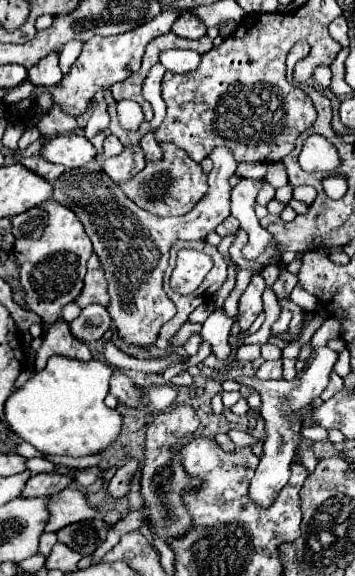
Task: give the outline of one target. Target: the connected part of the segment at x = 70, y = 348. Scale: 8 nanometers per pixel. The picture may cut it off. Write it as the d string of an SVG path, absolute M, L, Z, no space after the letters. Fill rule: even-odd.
M56 322L46 330L44 344L36 352L36 372L40 372L50 356L66 356L66 358L76 358L76 360L92 360L90 348L86 342L78 340L72 336L70 326L66 322Z

